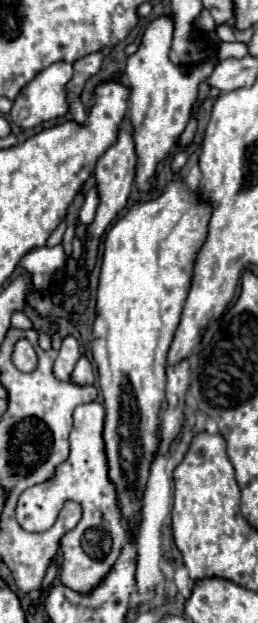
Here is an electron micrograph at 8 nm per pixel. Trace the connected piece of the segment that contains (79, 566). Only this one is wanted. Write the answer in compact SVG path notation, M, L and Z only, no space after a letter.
M98 401L78 405L74 411L74 427L70 431L70 457L62 463L54 479L26 489L16 507L16 519L26 531L50 529L60 513L64 501L76 501L82 505L80 523L64 535L60 549L64 553L64 563L60 569L60 581L64 587L78 595L90 597L94 589L108 575L116 563L122 545L126 543L126 531L120 523L120 507L116 503L116 489L108 479L108 465L104 459L104 407Z

